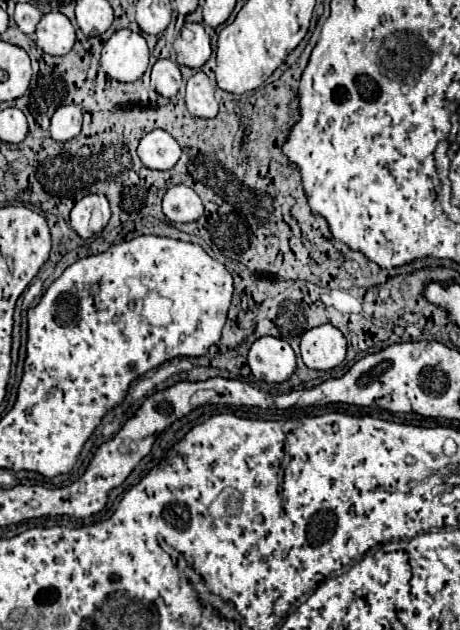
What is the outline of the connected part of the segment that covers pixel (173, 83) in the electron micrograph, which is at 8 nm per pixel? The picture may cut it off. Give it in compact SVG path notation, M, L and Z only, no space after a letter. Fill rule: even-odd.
M157 60L151 70L151 86L165 98L173 98L179 92L183 78L179 66L171 60Z

